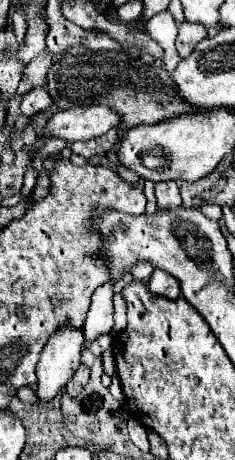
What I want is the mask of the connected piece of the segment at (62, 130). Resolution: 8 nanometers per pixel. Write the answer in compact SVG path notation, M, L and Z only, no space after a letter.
M89 106L89 108L69 108L69 110L59 110L55 112L49 122L47 128L43 130L43 134L37 138L37 142L33 144L33 148L29 150L29 154L33 150L37 150L41 146L41 140L51 136L51 138L63 138L65 142L87 142L93 140L105 132L109 132L111 128L119 130L121 126L121 114L113 108L107 106Z

